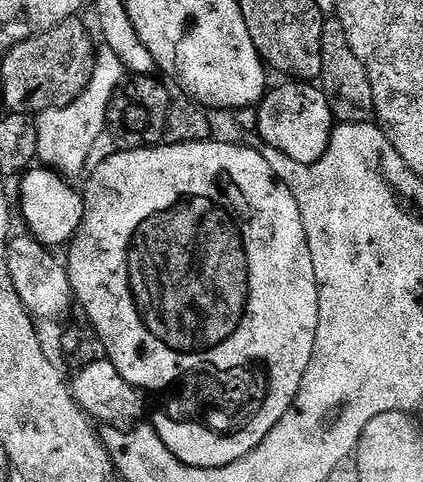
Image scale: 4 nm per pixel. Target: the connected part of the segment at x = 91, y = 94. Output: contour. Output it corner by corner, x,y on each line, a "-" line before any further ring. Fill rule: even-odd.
103,46
98,49
97,56
99,59
97,78
92,80
89,86
85,86
83,93
73,102
69,102
69,106
50,108
39,113
35,122
39,160
64,178
75,178
71,176
79,175
82,177
87,172
86,158
89,150
109,124
113,88
110,88
107,83
111,80
111,64
115,60
115,55
111,48

